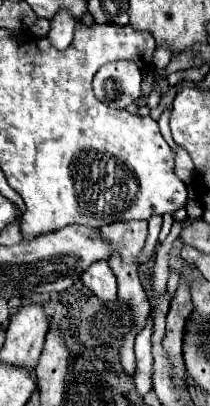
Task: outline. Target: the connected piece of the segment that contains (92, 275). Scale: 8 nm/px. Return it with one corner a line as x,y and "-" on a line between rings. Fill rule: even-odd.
96,261
92,263
84,273
82,273
82,283
104,303
116,301
116,291
118,291
118,283
116,283
116,275
112,273
112,269
108,267
106,261

